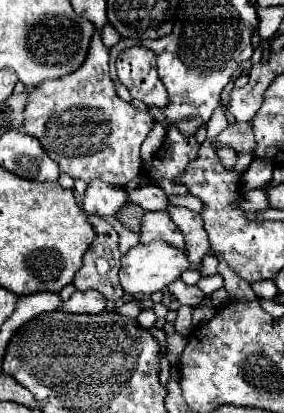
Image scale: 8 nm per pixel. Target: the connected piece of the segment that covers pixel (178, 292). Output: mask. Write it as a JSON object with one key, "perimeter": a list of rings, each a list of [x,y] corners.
{"perimeter":[[[181,279],[179,281],[173,281],[169,287],[167,287],[167,291],[181,303],[181,305],[191,305],[191,307],[195,307],[195,305],[199,305],[201,303],[201,299],[203,299],[203,293],[199,291],[199,287],[197,285],[185,285]]]}

